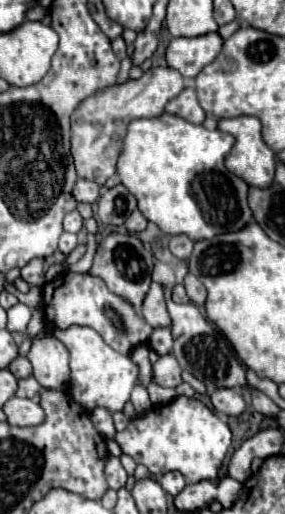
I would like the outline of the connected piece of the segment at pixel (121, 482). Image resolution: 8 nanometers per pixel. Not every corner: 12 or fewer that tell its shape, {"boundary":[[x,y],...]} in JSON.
{"boundary":[[107,458],[109,488],[125,488],[127,472],[119,458]]}

